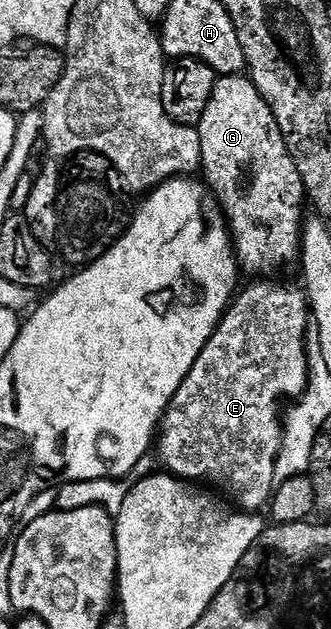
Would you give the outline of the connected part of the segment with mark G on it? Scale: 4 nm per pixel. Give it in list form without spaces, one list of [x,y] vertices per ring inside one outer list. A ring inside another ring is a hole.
[[[245,74],[224,75],[219,78],[214,87],[212,97],[208,101],[208,109],[204,109],[204,117],[198,122],[197,131],[200,137],[200,149],[202,150],[202,161],[200,164],[201,174],[204,176],[204,182],[211,191],[214,192],[214,198],[218,200],[218,206],[222,208],[222,214],[226,216],[228,230],[234,240],[234,253],[238,256],[238,265],[243,272],[246,271],[250,277],[270,277],[273,271],[278,271],[281,267],[286,267],[289,263],[297,264],[302,253],[302,224],[304,214],[302,215],[302,206],[307,206],[308,196],[306,187],[302,184],[300,173],[296,169],[293,157],[288,153],[286,142],[282,136],[282,127],[276,123],[276,117],[273,116],[272,109],[264,101],[264,97],[256,89],[256,85]]]

